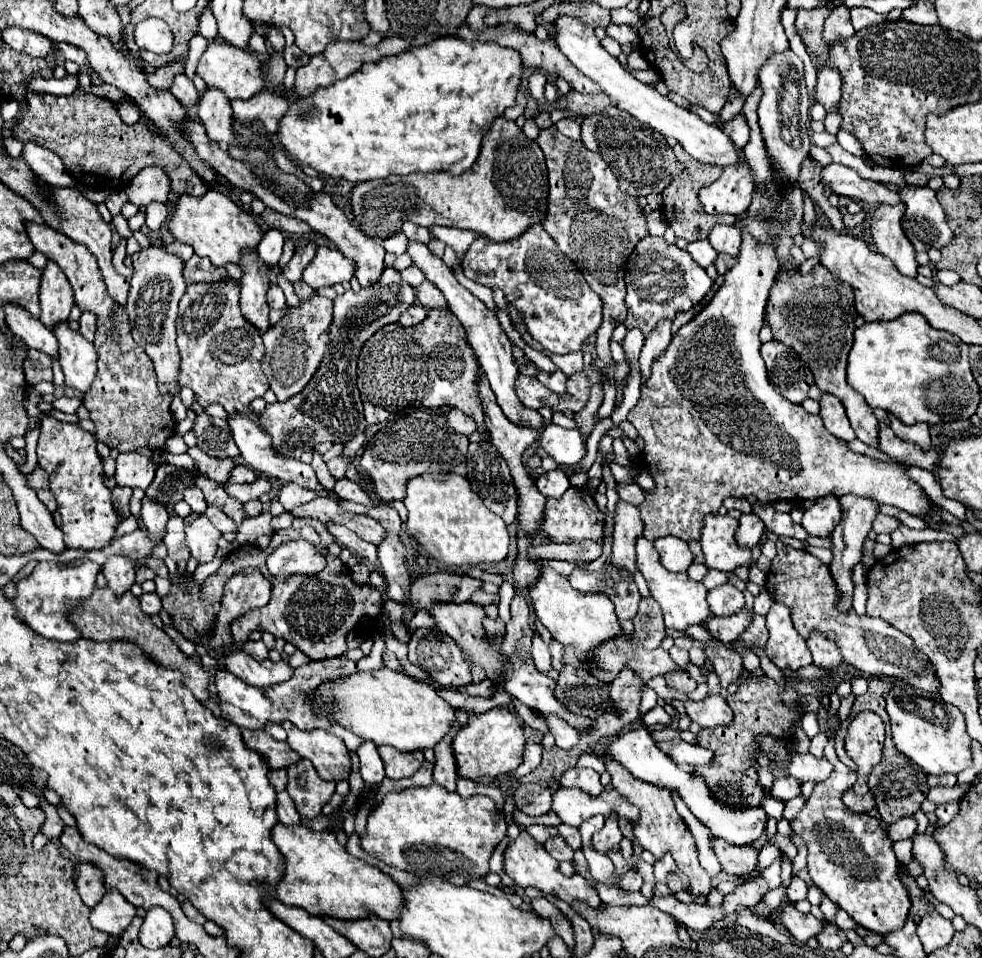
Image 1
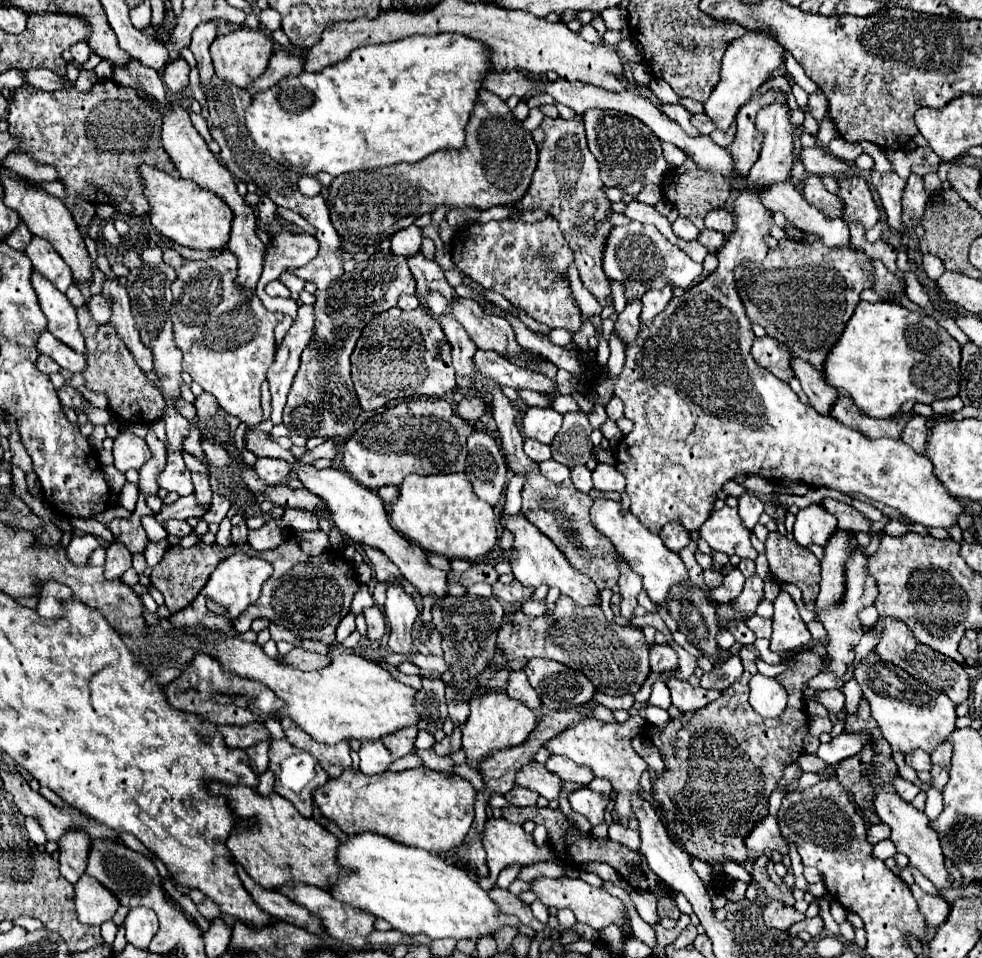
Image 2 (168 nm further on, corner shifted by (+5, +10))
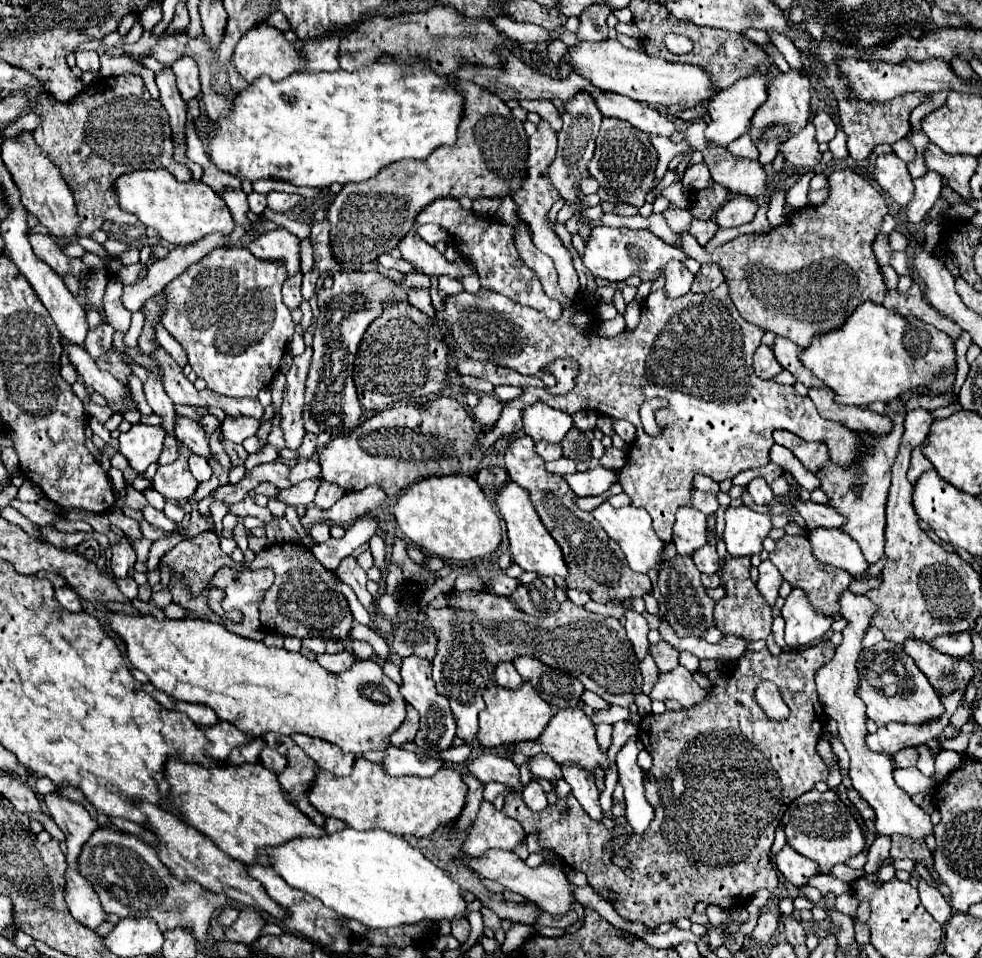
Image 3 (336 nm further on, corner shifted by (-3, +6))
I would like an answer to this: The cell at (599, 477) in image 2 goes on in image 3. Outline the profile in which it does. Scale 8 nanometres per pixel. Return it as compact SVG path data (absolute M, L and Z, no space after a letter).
M594 468L588 472L574 472L564 476L576 496L602 496L616 482L616 472L610 468Z

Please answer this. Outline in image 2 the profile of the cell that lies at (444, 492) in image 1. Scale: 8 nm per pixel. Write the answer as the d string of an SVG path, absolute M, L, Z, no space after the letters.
M466 474L406 476L398 498L390 506L392 526L426 552L450 558L478 560L486 556L498 542L496 516L488 502L480 500L470 486Z

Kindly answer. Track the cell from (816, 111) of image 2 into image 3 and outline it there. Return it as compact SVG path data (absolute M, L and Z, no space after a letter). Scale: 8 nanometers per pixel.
M820 110L814 116L814 126L816 126L816 140L818 142L830 142L836 136L836 124L834 124L832 116L824 110Z

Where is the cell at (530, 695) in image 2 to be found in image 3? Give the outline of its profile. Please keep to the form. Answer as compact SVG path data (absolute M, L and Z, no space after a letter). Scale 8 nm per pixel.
M508 662L508 664L498 664L496 666L496 682L502 688L520 688L520 684L524 684L526 680L516 672L514 664Z

